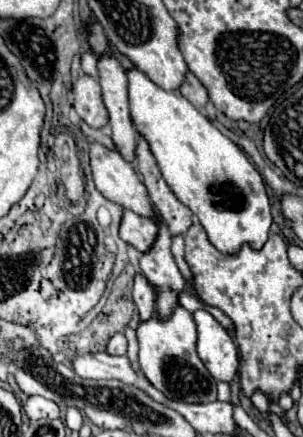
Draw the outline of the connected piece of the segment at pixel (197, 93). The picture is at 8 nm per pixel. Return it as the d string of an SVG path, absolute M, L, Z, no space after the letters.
M192 72L186 74L186 80L184 80L184 84L180 86L180 94L182 94L186 100L190 100L196 108L204 108L206 102L208 102L208 92L206 92L206 88L202 86L202 82L200 82Z

